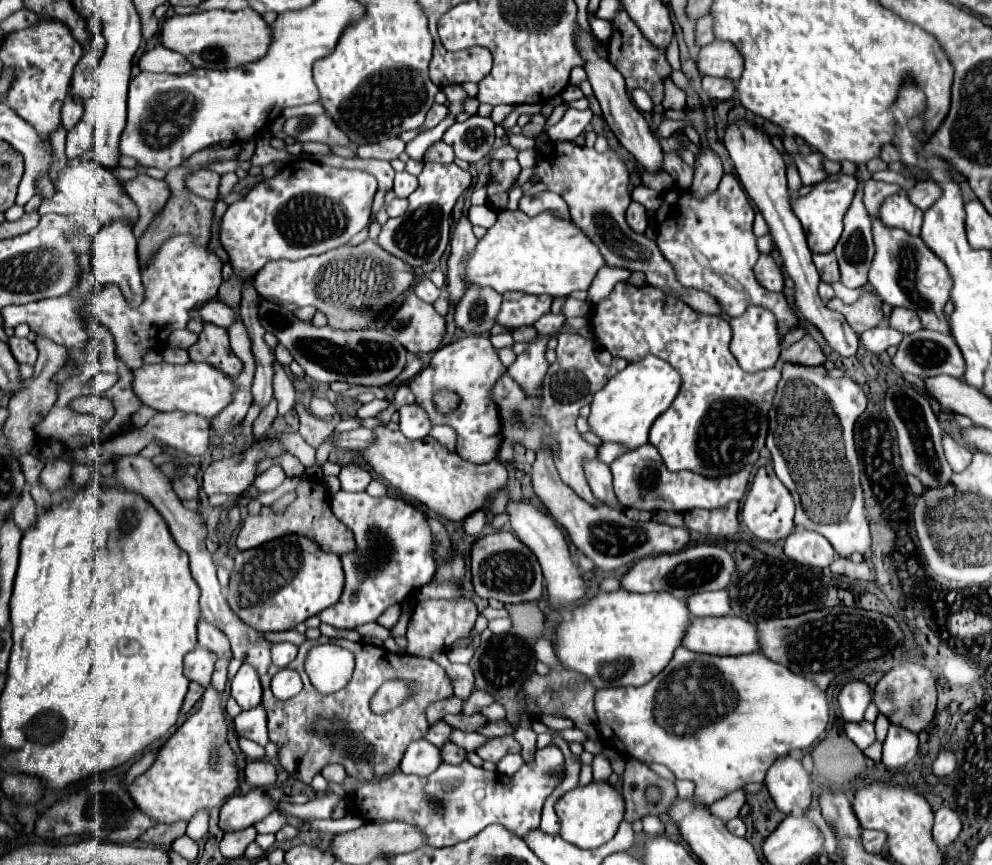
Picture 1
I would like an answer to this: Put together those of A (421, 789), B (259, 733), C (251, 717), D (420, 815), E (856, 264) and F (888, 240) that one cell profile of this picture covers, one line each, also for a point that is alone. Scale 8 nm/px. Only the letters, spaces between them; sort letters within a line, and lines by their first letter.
A D
B C
E
F

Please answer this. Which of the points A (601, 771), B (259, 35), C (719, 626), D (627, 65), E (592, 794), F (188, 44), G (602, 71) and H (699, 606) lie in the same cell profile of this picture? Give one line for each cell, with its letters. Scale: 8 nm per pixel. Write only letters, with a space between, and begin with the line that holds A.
A
B F
C
D
E
G
H

